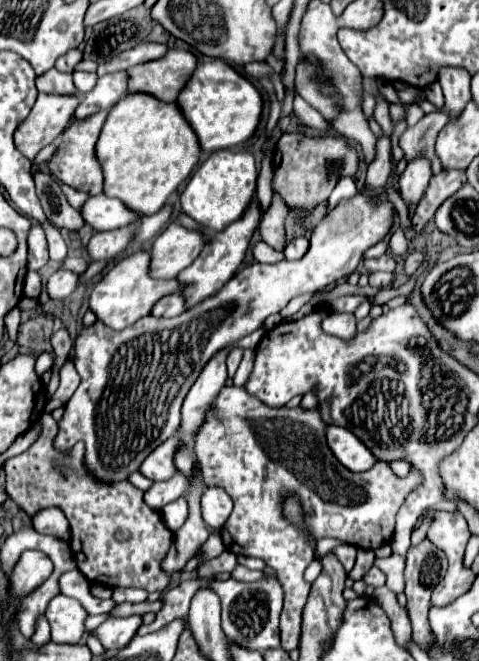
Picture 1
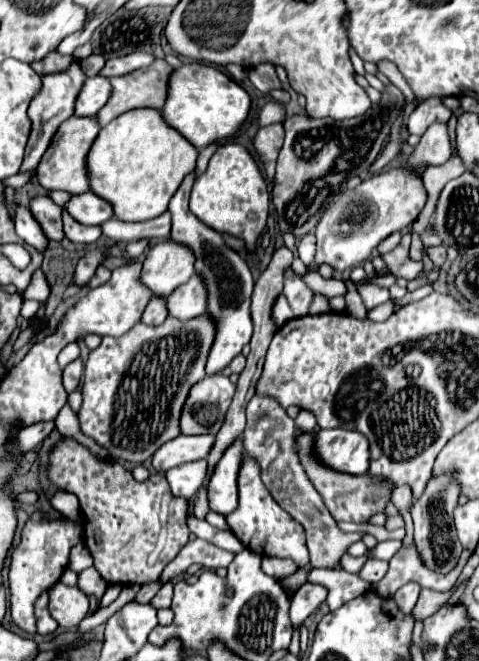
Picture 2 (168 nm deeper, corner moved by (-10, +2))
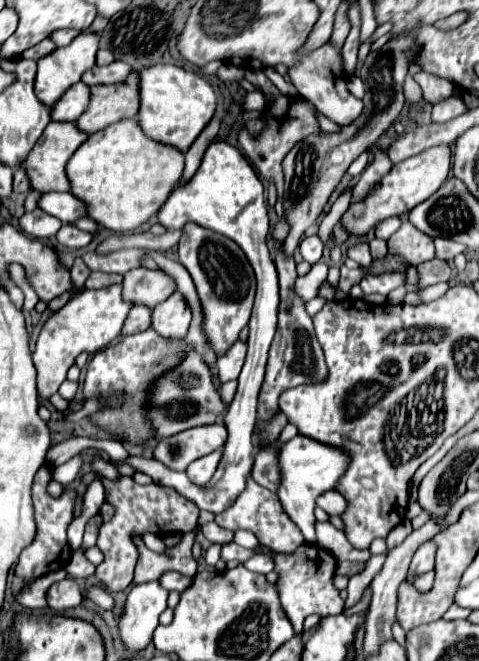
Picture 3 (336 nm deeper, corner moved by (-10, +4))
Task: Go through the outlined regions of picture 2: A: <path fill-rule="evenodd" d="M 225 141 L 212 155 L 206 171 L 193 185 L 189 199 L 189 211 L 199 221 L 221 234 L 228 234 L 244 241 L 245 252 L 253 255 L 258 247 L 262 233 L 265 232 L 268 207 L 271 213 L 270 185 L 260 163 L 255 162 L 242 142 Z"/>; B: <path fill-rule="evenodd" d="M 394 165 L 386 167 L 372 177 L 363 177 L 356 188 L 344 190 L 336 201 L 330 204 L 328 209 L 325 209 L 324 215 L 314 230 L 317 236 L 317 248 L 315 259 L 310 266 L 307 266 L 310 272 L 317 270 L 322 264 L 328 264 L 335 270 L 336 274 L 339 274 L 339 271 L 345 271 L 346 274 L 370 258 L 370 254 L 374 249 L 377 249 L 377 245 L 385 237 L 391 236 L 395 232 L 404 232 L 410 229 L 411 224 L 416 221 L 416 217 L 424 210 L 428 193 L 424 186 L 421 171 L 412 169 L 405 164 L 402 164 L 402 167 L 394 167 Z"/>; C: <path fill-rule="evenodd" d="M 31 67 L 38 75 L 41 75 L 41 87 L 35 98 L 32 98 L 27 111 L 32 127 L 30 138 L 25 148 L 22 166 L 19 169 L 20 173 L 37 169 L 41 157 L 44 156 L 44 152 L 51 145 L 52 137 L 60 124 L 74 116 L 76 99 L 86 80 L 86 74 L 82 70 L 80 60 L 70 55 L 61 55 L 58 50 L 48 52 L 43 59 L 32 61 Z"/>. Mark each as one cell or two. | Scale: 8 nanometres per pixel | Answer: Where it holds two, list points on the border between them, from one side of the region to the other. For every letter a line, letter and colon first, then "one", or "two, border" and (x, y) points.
A: one
B: one
C: two, border (73, 58), (65, 68), (55, 72), (48, 72), (41, 76)

